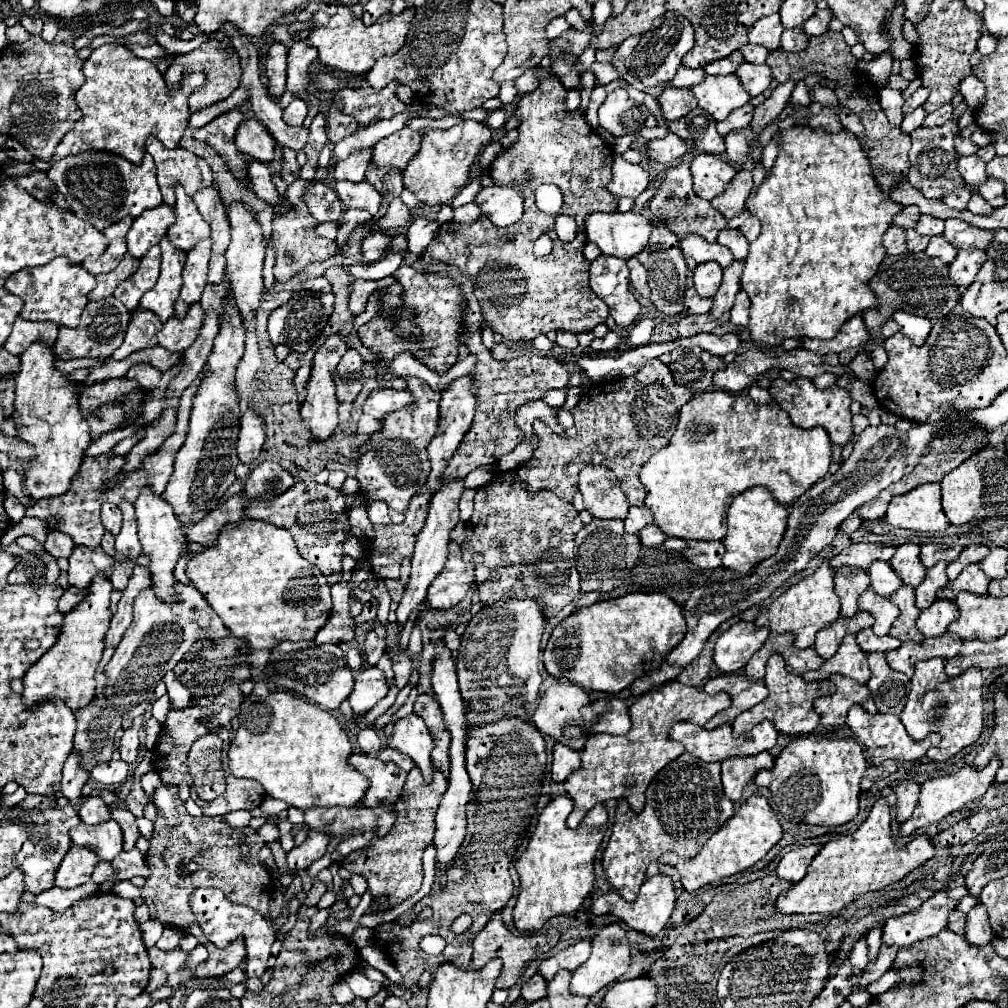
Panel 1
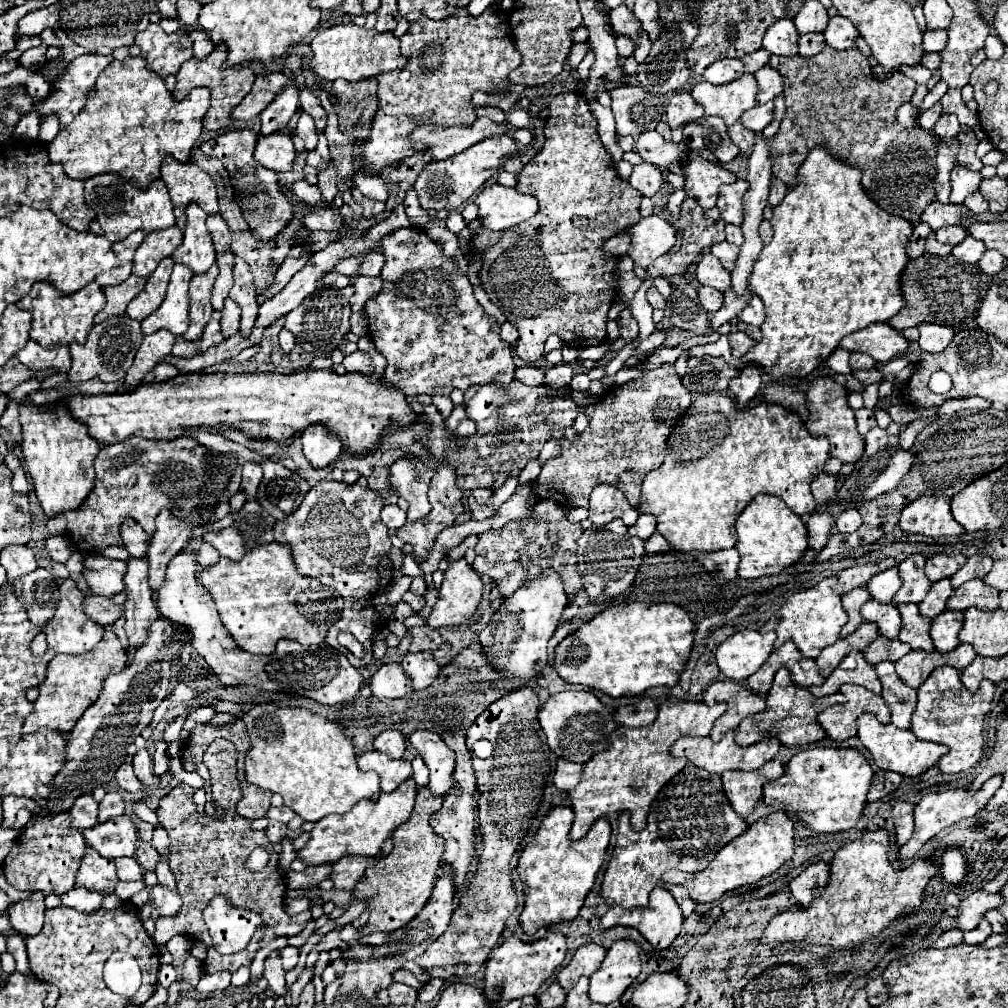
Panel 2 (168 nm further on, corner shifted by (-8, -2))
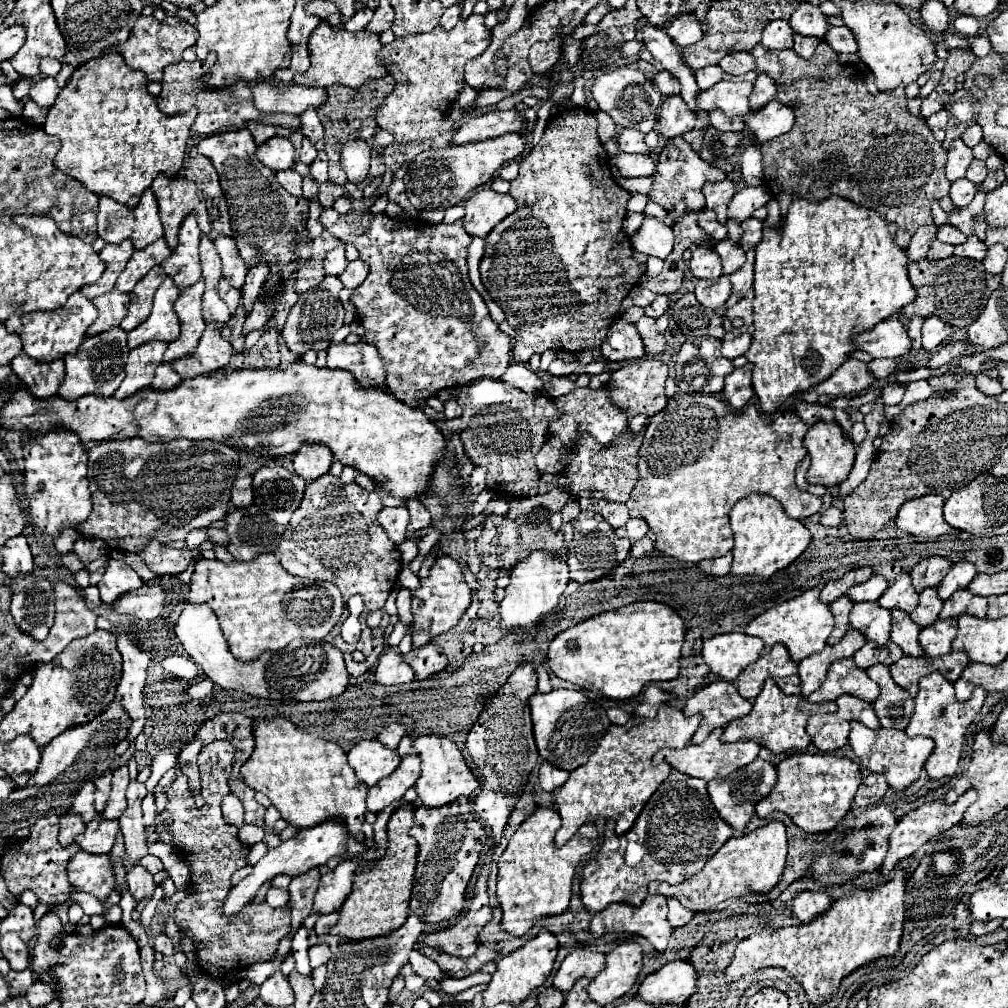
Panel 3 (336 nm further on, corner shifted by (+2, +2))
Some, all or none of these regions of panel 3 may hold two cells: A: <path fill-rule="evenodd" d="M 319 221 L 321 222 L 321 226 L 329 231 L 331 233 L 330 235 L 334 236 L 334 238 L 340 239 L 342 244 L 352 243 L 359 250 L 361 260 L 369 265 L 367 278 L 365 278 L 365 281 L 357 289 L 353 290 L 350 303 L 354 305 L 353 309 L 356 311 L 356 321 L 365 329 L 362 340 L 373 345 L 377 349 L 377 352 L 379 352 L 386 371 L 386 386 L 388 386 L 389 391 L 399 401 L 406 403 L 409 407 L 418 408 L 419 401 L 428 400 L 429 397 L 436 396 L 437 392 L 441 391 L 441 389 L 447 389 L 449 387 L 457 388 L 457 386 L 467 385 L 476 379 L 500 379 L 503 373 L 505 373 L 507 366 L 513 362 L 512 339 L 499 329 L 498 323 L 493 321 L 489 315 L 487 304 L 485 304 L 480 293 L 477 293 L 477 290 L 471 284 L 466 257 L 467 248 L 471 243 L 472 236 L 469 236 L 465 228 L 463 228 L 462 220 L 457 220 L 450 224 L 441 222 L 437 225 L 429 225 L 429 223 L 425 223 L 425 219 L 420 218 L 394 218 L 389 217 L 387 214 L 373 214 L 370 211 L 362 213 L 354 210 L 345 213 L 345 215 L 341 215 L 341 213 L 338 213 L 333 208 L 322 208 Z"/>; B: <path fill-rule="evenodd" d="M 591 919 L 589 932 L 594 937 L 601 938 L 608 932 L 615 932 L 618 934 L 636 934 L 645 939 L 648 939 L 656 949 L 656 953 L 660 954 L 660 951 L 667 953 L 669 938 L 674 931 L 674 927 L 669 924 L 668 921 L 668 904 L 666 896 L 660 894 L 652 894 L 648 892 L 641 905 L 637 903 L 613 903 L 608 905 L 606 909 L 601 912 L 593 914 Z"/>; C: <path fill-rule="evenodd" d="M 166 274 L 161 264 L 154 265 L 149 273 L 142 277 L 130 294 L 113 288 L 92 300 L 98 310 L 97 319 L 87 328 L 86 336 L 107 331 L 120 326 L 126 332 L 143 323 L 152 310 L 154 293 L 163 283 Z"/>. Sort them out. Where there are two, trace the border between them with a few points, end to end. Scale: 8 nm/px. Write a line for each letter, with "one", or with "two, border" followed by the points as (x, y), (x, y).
A: one
B: one
C: two, border (130, 294), (128, 309), (120, 320), (120, 325)

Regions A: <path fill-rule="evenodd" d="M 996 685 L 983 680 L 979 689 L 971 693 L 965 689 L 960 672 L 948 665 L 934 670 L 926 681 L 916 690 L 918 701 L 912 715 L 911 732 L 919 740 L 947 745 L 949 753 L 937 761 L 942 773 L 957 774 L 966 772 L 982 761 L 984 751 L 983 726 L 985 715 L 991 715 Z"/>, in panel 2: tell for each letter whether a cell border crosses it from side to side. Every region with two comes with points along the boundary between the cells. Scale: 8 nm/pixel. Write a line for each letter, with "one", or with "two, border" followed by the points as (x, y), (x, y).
A: one

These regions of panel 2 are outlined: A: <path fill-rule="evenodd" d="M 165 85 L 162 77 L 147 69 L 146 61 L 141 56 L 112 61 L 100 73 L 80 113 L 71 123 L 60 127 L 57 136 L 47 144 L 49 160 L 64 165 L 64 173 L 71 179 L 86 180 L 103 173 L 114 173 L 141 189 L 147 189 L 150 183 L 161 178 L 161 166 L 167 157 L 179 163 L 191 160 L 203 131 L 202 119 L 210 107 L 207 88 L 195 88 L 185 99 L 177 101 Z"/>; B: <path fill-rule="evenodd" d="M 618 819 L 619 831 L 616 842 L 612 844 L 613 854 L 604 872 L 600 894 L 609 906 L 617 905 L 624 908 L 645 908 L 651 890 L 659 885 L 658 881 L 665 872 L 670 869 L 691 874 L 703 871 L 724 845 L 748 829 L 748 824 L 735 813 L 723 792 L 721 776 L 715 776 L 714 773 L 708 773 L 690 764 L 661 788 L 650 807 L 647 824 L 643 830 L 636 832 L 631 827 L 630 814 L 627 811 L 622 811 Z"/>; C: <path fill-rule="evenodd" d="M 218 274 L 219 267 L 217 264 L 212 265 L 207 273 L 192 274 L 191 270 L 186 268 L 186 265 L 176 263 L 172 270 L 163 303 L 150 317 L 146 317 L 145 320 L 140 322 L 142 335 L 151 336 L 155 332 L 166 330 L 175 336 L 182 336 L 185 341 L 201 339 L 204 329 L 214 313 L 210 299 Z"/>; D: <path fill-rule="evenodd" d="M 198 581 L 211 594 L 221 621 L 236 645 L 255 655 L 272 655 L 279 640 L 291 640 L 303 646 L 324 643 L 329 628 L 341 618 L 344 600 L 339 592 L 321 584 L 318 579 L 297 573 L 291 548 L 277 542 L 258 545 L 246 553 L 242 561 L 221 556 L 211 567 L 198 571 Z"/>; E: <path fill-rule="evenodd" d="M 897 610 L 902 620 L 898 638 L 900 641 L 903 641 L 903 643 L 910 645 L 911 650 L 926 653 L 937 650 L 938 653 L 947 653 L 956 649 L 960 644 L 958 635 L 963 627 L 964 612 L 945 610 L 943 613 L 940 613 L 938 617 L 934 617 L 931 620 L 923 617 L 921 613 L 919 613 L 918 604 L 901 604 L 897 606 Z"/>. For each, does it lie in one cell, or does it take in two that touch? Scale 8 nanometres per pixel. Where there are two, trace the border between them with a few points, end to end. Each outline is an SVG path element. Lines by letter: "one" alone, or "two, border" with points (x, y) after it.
A: one
B: one
C: two, border (194, 274), (190, 278), (187, 290), (188, 328), (182, 336)
D: one
E: two, border (932, 620), (929, 636), (935, 649)

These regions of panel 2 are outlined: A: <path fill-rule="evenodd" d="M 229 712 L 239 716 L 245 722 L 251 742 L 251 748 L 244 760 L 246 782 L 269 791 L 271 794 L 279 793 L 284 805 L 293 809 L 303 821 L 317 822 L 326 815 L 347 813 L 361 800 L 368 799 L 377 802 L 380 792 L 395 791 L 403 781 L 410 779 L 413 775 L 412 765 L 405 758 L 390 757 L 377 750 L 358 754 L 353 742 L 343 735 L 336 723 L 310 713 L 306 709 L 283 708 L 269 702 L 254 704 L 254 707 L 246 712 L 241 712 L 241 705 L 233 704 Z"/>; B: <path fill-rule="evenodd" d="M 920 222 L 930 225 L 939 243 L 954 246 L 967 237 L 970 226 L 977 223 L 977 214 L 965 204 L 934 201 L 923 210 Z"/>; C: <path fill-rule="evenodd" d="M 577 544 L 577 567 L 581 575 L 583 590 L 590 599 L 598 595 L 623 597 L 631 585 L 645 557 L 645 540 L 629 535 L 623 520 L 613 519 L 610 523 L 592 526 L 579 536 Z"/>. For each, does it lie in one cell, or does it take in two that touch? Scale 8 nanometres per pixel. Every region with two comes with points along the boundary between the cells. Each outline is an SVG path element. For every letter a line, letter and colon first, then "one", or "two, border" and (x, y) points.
A: two, border (359, 754), (357, 756), (357, 766), (365, 771), (373, 771), (377, 775), (381, 791)
B: two, border (967, 231), (958, 224), (953, 224), (943, 226), (934, 232)
C: one

